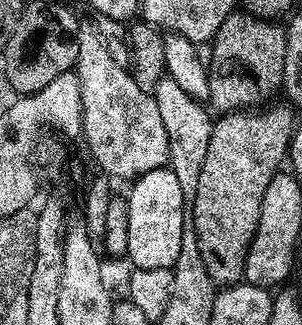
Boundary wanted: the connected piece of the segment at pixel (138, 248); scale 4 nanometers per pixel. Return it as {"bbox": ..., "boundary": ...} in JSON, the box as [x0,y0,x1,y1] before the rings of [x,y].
{"bbox":[126,167,183,269],"boundary":[[[169,167],[145,171],[130,182],[131,193],[126,194],[129,215],[128,262],[136,269],[175,268],[177,255],[181,255],[183,230],[183,196],[181,183]]]}

